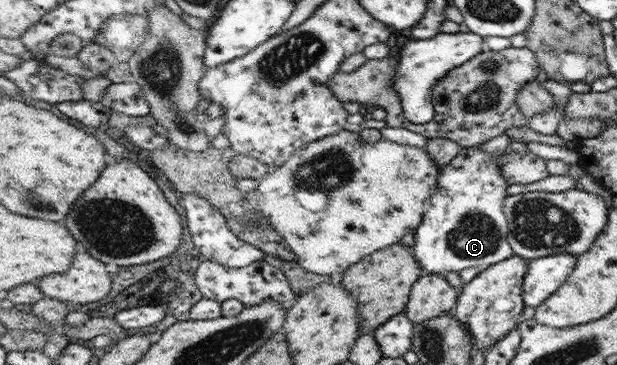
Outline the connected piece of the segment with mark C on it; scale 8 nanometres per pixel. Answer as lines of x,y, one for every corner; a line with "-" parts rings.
467,147
464,154
458,153
440,168
438,188
425,203
425,218
416,230
413,247
424,274
460,273
466,268
483,271
516,255
509,244
509,220
505,216
510,184
493,156
479,147

